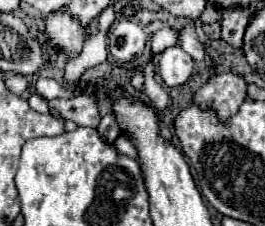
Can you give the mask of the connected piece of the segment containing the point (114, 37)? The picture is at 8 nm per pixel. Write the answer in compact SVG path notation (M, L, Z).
M121 21L109 31L109 53L119 63L133 61L139 53L143 53L147 39L149 35L141 25L133 21Z

